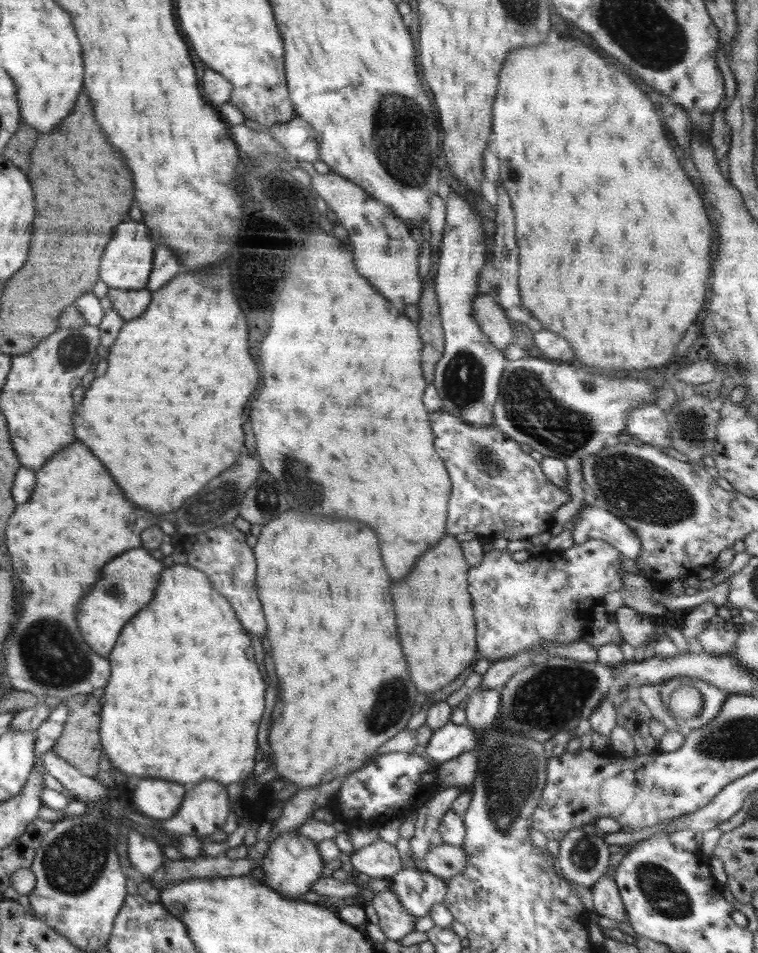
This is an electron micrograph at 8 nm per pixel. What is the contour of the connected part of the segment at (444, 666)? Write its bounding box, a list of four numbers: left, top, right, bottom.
[392,534,478,699]

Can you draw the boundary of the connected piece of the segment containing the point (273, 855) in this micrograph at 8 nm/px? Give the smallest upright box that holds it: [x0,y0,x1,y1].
[261,828,325,899]

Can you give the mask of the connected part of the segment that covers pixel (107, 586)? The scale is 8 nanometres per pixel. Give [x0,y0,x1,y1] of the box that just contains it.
[76,548,164,657]

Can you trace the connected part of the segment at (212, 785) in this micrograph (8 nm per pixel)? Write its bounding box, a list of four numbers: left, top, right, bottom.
[160,780,230,837]

